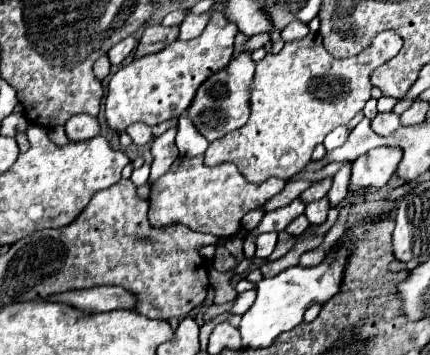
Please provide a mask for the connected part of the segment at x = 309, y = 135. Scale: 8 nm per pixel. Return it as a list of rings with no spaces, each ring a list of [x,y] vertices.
[[[387,29],[377,33],[369,49],[363,49],[359,55],[335,59],[325,51],[319,33],[309,33],[301,41],[285,43],[277,55],[267,53],[257,63],[249,89],[251,117],[247,125],[209,143],[205,165],[219,165],[225,161],[235,163],[251,183],[263,183],[267,177],[287,181],[311,161],[313,149],[323,143],[325,135],[335,125],[347,125],[355,113],[365,107],[371,97],[369,73],[393,59],[401,45],[401,37]]]

